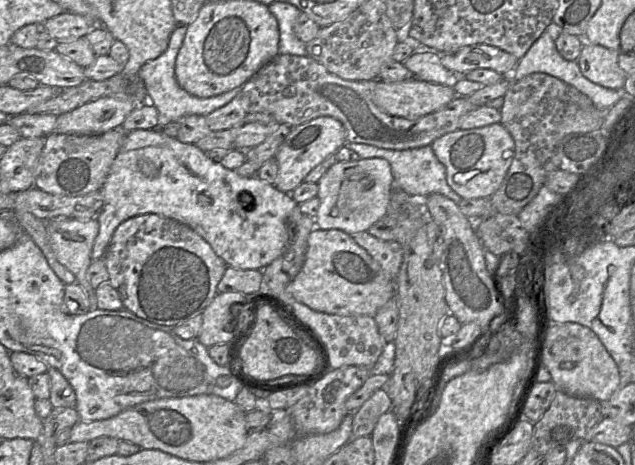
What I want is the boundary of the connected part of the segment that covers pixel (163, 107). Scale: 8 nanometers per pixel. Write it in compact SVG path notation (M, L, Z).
M177 25L170 36L167 49L158 58L144 63L138 71L147 91L147 99L149 99L150 103L158 110L159 126L177 121L188 115L205 117L214 110L228 104L241 91L241 87L238 87L220 95L209 98L199 98L189 94L179 86L175 77L175 61L183 43L186 29L187 26Z

